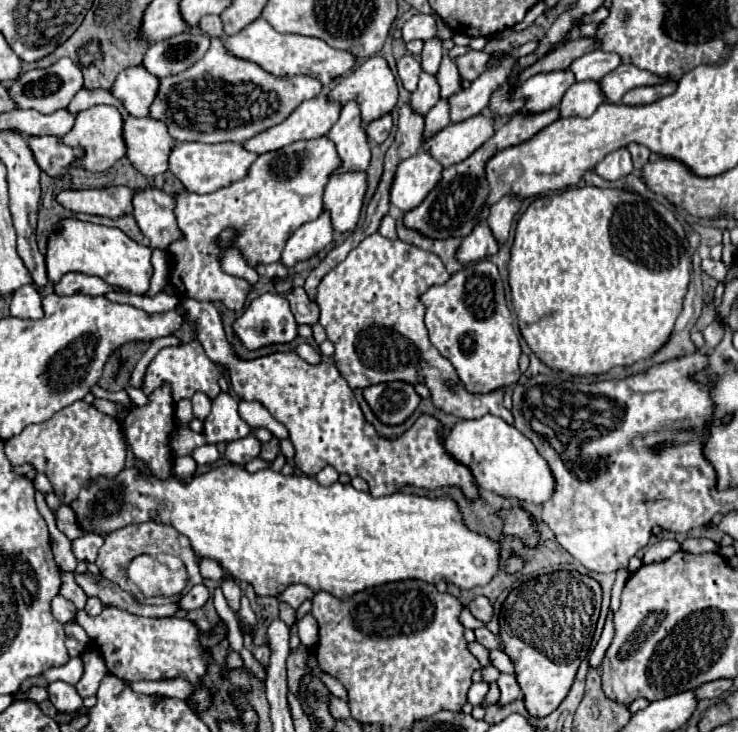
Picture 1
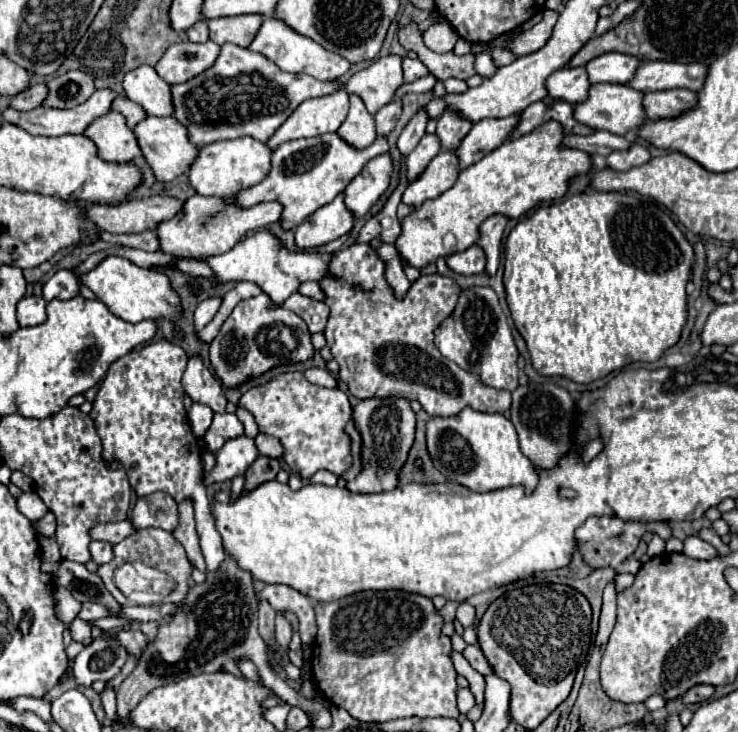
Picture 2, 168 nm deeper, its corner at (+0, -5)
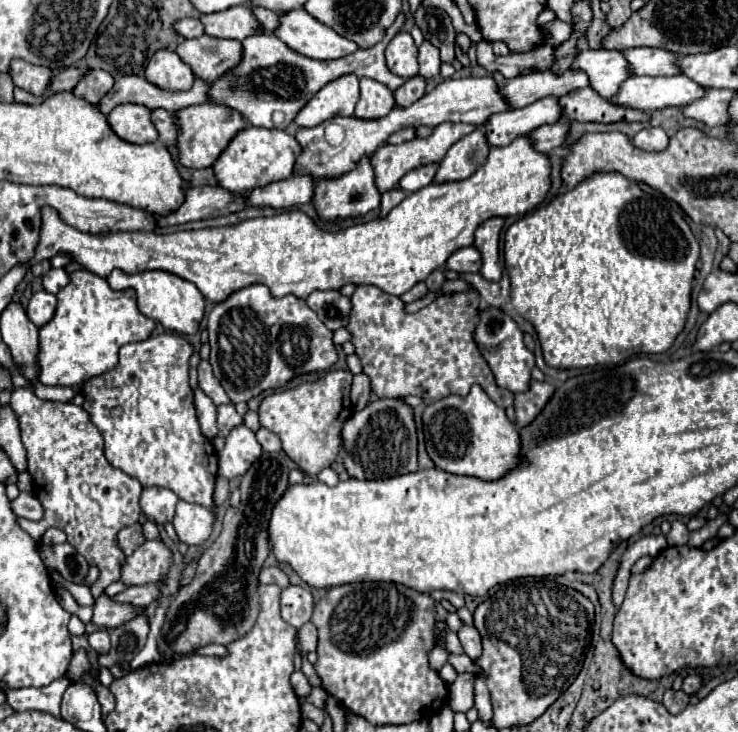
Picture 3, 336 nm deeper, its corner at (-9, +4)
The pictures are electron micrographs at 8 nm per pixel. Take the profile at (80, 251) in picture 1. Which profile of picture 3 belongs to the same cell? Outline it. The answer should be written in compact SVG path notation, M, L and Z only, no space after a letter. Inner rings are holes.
M115 269L107 277L107 281L117 291L133 287L137 291L139 311L143 315L151 317L153 321L161 323L167 331L183 333L183 335L195 335L199 331L201 319L205 315L205 297L201 295L201 291L193 283L189 283L181 277L173 277L173 273L165 273L165 271L145 271L145 273L127 275L119 269Z

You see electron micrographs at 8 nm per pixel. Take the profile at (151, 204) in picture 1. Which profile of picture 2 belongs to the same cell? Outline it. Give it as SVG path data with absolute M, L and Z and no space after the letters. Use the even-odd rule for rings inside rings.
M194 194L184 200L184 206L176 218L168 222L160 222L156 226L156 236L160 242L160 250L166 254L174 254L178 258L210 258L212 254L224 254L224 250L232 250L242 236L260 230L272 222L280 220L282 206L278 202L262 202L252 208L236 208L224 198L206 198Z

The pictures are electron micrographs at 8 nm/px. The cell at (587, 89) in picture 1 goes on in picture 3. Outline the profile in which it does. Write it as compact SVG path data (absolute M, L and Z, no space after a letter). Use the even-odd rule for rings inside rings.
M685 75L673 77L629 77L615 97L617 105L657 111L665 107L685 107L705 93L707 87L697 85Z

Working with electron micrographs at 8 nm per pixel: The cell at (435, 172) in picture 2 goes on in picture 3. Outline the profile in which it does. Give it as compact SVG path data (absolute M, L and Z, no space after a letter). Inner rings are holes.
M475 129L473 133L459 139L447 151L445 159L437 169L435 181L445 183L467 179L487 161L487 155L489 155L489 143L485 141L485 131Z

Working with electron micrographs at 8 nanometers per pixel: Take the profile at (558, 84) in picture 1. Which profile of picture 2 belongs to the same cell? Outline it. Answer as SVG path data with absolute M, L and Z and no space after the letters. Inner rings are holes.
M564 68L556 70L546 80L548 96L554 100L564 100L570 104L582 102L588 94L590 82L584 68Z

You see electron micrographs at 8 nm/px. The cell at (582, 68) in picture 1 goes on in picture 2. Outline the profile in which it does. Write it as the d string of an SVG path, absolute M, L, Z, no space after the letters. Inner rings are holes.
M608 52L608 54L594 58L584 68L588 72L590 84L598 84L598 82L626 84L634 76L638 64L640 64L640 60L636 56L620 54L620 52Z

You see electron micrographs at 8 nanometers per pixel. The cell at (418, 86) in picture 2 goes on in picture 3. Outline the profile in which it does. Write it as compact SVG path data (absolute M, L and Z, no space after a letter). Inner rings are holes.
M257 33L243 39L241 43L243 43L243 61L211 85L211 99L215 103L237 109L245 117L245 121L255 127L287 129L287 125L295 119L295 115L303 109L303 105L321 87L325 87L329 81L345 73L355 73L357 77L371 77L375 81L385 83L393 91L405 83L405 79L393 75L387 69L385 59L381 57L381 43L377 43L371 49L357 49L355 53L333 61L319 61L305 57L289 49L283 41L279 41L271 33Z

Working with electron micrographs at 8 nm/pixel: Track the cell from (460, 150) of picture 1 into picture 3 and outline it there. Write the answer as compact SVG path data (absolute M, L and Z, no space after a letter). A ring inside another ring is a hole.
M543 97L523 109L509 113L495 113L485 125L489 145L509 145L513 139L531 133L545 123L557 123L563 117L563 109L557 97Z

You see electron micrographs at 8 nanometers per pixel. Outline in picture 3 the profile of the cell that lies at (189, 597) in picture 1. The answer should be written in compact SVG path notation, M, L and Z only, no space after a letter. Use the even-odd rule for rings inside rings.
M101 595L93 607L93 625L101 627L101 629L115 629L121 623L129 621L131 617L135 617L135 613L141 607L137 605L121 605L115 603L113 599L109 599L107 595Z

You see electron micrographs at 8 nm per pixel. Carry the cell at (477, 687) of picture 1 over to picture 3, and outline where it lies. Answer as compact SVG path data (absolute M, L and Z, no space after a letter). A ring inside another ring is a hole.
M461 673L451 683L451 689L449 689L449 705L451 705L451 709L455 713L457 711L467 713L473 707L473 681L475 681L475 675Z

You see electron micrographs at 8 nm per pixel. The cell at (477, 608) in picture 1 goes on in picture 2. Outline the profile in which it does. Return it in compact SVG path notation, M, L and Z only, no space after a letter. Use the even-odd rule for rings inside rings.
M462 602L458 612L456 612L456 618L458 618L458 622L462 626L474 626L474 622L476 622L476 608L472 604L468 604L468 602Z

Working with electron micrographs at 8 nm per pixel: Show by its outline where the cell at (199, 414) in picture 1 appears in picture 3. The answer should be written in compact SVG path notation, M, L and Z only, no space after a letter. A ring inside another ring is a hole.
M195 389L195 409L197 409L201 433L207 439L217 437L217 423L215 423L215 419L217 419L217 407L213 405L213 401L201 389Z

